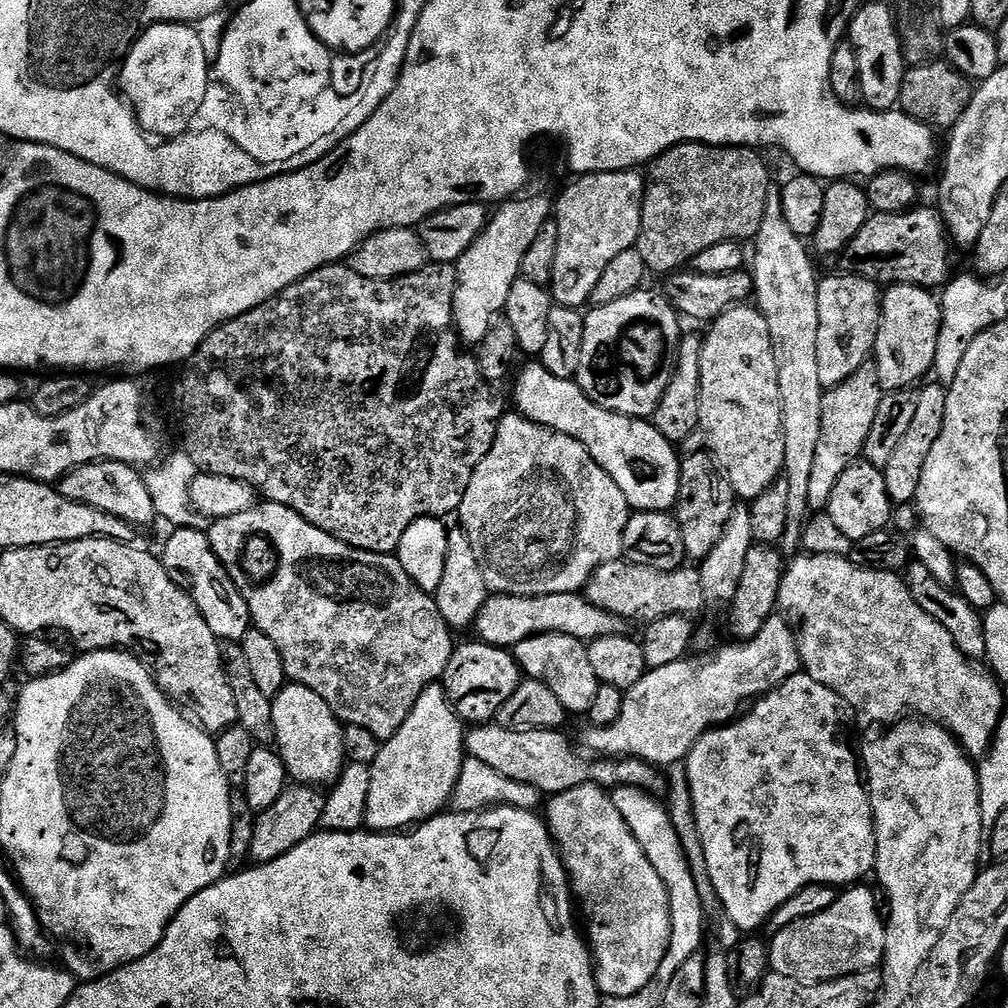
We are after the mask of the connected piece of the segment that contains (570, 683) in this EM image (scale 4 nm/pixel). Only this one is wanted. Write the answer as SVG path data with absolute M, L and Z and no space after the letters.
M544 632L541 636L531 636L518 642L514 655L521 673L527 679L542 682L550 690L554 690L554 695L558 697L558 702L562 702L565 713L588 713L601 682L594 674L594 666L590 666L590 654L585 641L557 632Z

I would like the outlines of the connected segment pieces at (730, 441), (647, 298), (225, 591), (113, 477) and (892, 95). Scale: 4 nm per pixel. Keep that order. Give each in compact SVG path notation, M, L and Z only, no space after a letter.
M752 306L729 308L717 320L711 321L709 328L712 329L709 330L708 337L705 338L704 345L700 348L700 365L698 365L700 374L699 431L704 432L707 451L716 460L716 464L720 467L720 471L724 473L724 477L732 483L732 489L736 491L737 497L741 501L751 502L758 499L773 482L781 479L784 471L784 459L786 458L786 442L782 434L782 406L780 405L780 395L778 394L778 366L774 362L770 330L766 326L766 318L763 314Z
M647 290L632 292L618 302L610 302L601 308L593 307L584 318L582 334L582 362L578 366L576 383L598 406L623 416L651 418L666 386L670 386L672 377L678 371L676 351L680 348L681 317L662 294L656 296Z
M184 526L173 527L176 529L169 534L168 541L164 544L164 552L162 551L164 567L181 581L189 580L192 583L190 585L192 600L198 606L202 618L206 618L206 624L210 626L217 640L221 642L243 641L250 627L246 598L242 598L238 586L234 586L218 554L214 554L207 531L203 527L201 529L180 527Z
M98 460L74 468L59 481L58 490L65 500L71 500L80 506L95 508L117 521L125 520L128 524L148 524L154 520L156 510L150 498L150 490L144 484L144 476L133 465L117 460Z
M865 3L850 25L850 43L856 49L860 94L863 103L873 112L895 109L900 102L900 91L906 65L900 35L896 33L896 13L884 4Z

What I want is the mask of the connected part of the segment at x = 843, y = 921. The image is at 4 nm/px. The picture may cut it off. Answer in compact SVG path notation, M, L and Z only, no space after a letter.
M852 886L841 891L834 906L806 918L790 922L770 940L770 968L786 978L798 978L807 984L826 982L875 968L884 958L885 917L874 902L872 888Z

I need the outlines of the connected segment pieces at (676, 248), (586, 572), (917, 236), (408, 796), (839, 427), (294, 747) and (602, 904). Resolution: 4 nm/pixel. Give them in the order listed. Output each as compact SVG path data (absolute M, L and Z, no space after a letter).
M679 144L651 161L647 169L649 172L646 172L646 184L650 189L650 268L653 273L671 274L683 269L691 265L694 257L702 254L702 250L710 250L710 246L718 246L718 242L745 242L756 237L766 214L766 198L770 191L768 168L760 155L759 151L743 146Z
M512 410L501 418L496 437L486 458L478 462L474 470L474 478L470 478L470 486L466 486L466 494L458 509L458 517L460 516L458 524L470 538L470 546L474 546L474 554L478 554L480 565L484 567L484 577L493 593L510 596L545 596L546 594L580 592L597 568L612 560L621 559L624 554L624 531L629 515L626 494L622 494L622 490L618 490L618 482L614 482L614 478L610 478L610 474L606 474L606 470L602 470L602 466L598 466L594 458L590 458L582 442L556 432L552 428L535 424L534 421L521 416L519 411Z
M913 207L907 212L877 212L848 245L847 255L856 256L855 271L880 286L913 284L916 288L943 289L953 279L953 241L944 225L944 218L935 207Z
M439 683L431 684L422 698L414 702L414 710L410 710L406 722L402 722L390 739L381 743L378 754L371 760L370 794L366 798L364 824L373 831L388 832L407 829L437 815L451 801L460 768L466 759L465 735L465 725L452 709L443 687Z
M872 362L863 364L837 388L825 391L822 398L822 438L818 442L818 451L814 454L814 467L810 474L809 509L827 509L838 478L842 478L848 467L861 459L866 434L870 434L870 426L878 415L878 406L882 406L884 395L886 393L880 386L878 370Z
M295 682L285 683L278 695L271 697L272 735L289 777L313 786L328 786L339 780L344 771L344 724L314 690Z
M598 784L574 786L565 792L555 793L548 804L546 823L552 839L558 849L558 855L564 862L575 903L584 911L584 920L588 923L586 940L590 945L596 986L604 996L629 996L638 994L642 986L650 983L662 966L670 946L670 900L668 891L658 878L658 870L650 866L650 858L638 846L638 838L626 826L626 818L618 814L611 795Z

